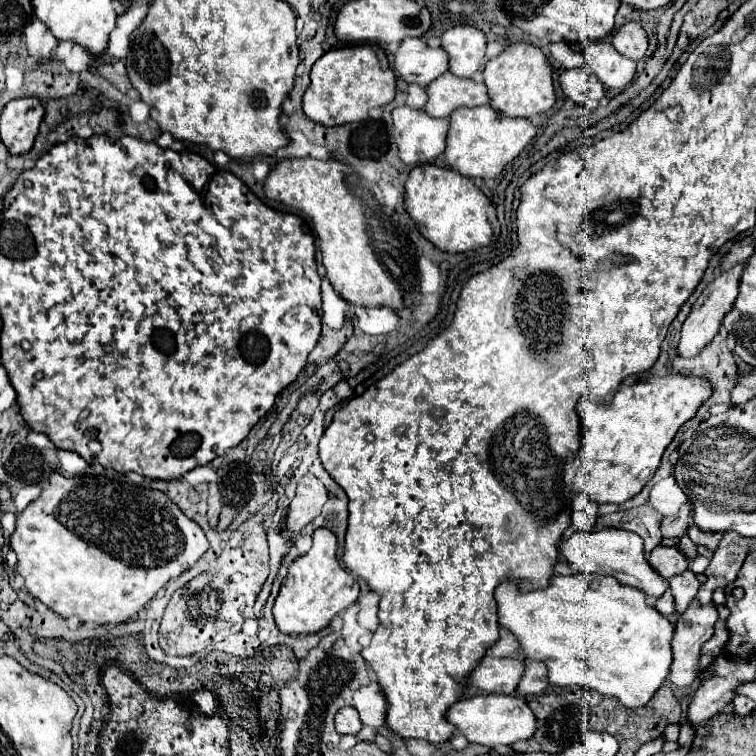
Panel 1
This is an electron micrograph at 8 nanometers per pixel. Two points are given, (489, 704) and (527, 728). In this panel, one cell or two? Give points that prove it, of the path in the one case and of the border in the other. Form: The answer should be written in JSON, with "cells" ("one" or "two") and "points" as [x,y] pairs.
{"cells":"one","points":[[505,719]]}

